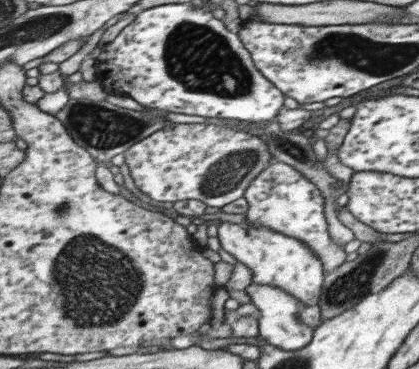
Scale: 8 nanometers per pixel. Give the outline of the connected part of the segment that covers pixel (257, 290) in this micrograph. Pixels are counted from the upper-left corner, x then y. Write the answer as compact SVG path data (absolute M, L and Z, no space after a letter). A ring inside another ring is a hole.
M257 283L249 284L245 291L251 298L251 302L259 309L261 319L259 319L260 337L269 341L275 348L288 350L303 350L312 340L314 328L305 325L305 323L294 323L295 317L305 308L305 303L301 303L299 299L279 287L273 285L257 285Z

